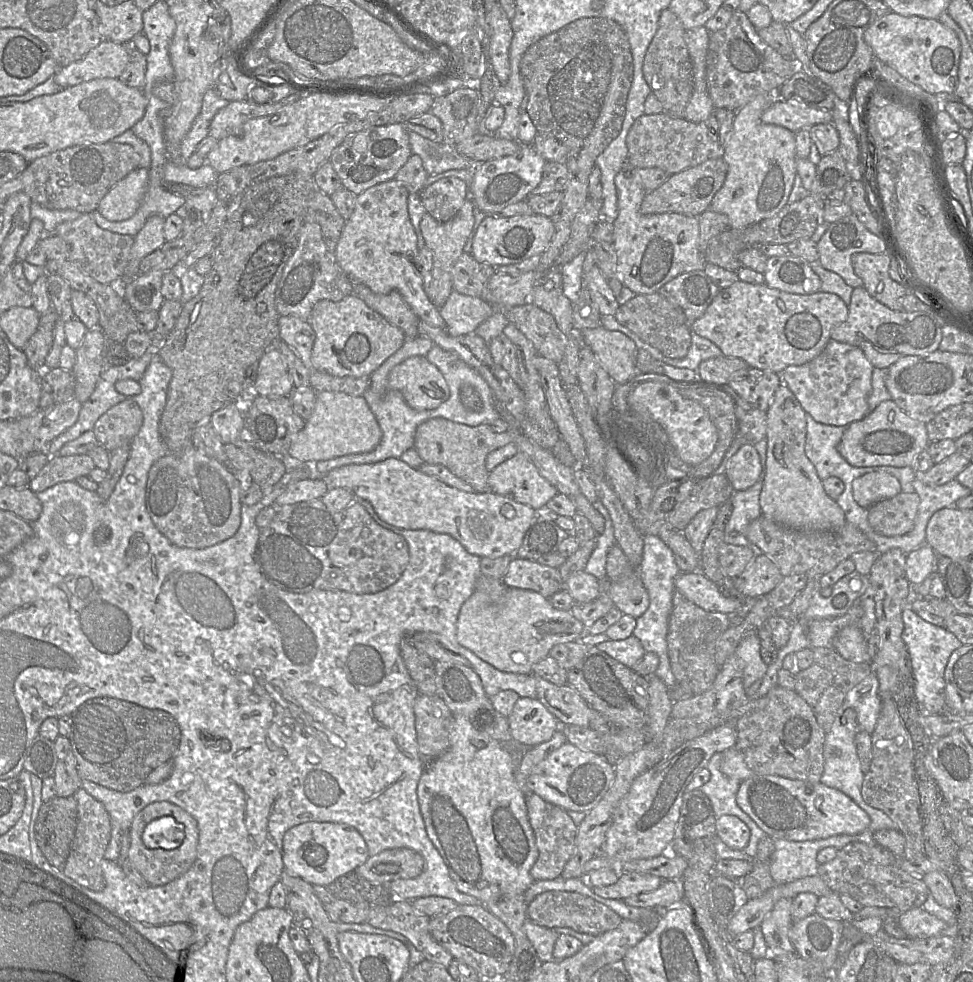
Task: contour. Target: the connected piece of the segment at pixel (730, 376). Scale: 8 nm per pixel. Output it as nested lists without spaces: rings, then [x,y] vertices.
[[[724,355],[704,360],[697,373],[700,380],[711,385],[728,385],[728,383],[747,375],[750,366],[740,358]]]

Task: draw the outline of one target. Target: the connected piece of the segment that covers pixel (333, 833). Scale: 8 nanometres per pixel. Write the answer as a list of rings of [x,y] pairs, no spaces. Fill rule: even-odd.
[[[304,822],[289,828],[283,836],[285,871],[312,885],[328,886],[338,877],[356,870],[369,857],[364,838],[358,830],[344,823]]]

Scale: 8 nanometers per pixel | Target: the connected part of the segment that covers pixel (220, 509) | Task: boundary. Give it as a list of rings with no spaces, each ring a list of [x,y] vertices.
[[[191,445],[181,453],[167,452],[152,465],[146,485],[146,510],[156,528],[171,543],[203,549],[237,532],[241,524],[240,495],[244,486],[252,484]]]

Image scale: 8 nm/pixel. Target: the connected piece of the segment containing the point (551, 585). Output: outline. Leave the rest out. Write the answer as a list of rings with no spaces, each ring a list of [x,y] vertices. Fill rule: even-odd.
[[[516,556],[511,558],[502,581],[507,587],[531,590],[547,599],[565,589],[565,582],[557,568]]]

